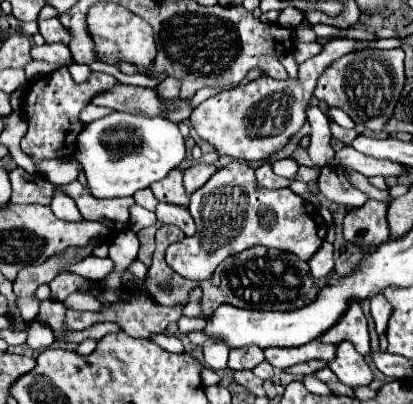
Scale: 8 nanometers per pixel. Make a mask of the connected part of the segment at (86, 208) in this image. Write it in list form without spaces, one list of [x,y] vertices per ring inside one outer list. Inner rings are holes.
[[[78,180],[70,182],[68,186],[58,186],[62,188],[78,206],[80,214],[84,220],[94,220],[94,222],[108,222],[118,228],[126,228],[130,220],[130,206],[134,204],[134,198],[112,198],[112,200],[96,200],[92,194],[88,194],[88,188],[82,186]]]

